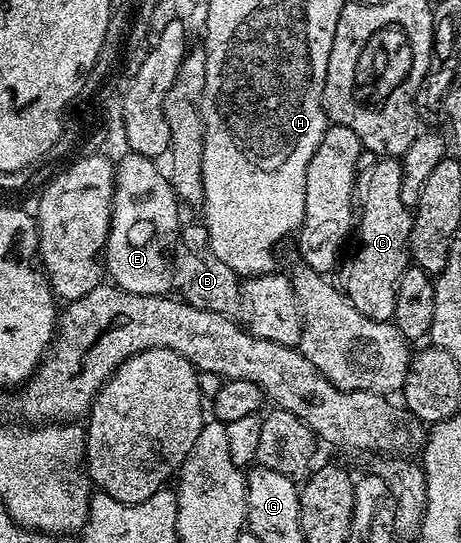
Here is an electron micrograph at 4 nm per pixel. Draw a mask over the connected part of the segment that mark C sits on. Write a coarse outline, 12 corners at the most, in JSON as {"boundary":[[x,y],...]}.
{"boundary":[[379,157],[356,183],[358,251],[340,289],[373,322],[394,317],[411,265],[402,163]]}

